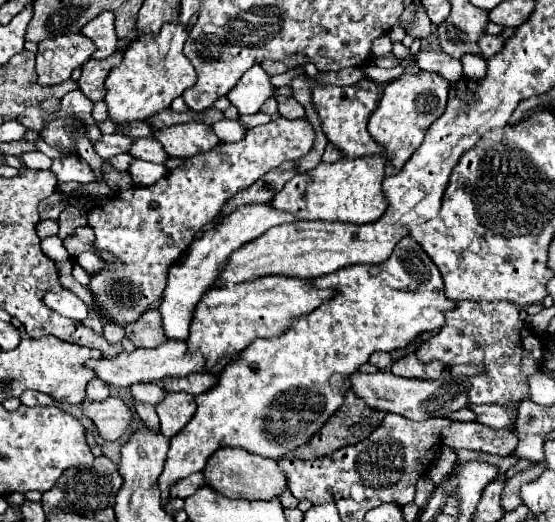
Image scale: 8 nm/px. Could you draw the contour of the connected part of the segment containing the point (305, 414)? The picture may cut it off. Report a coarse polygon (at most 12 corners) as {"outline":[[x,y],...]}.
{"outline":[[412,236],[254,340],[170,440],[162,504],[218,448],[280,458],[342,406],[372,352],[442,328]]}

